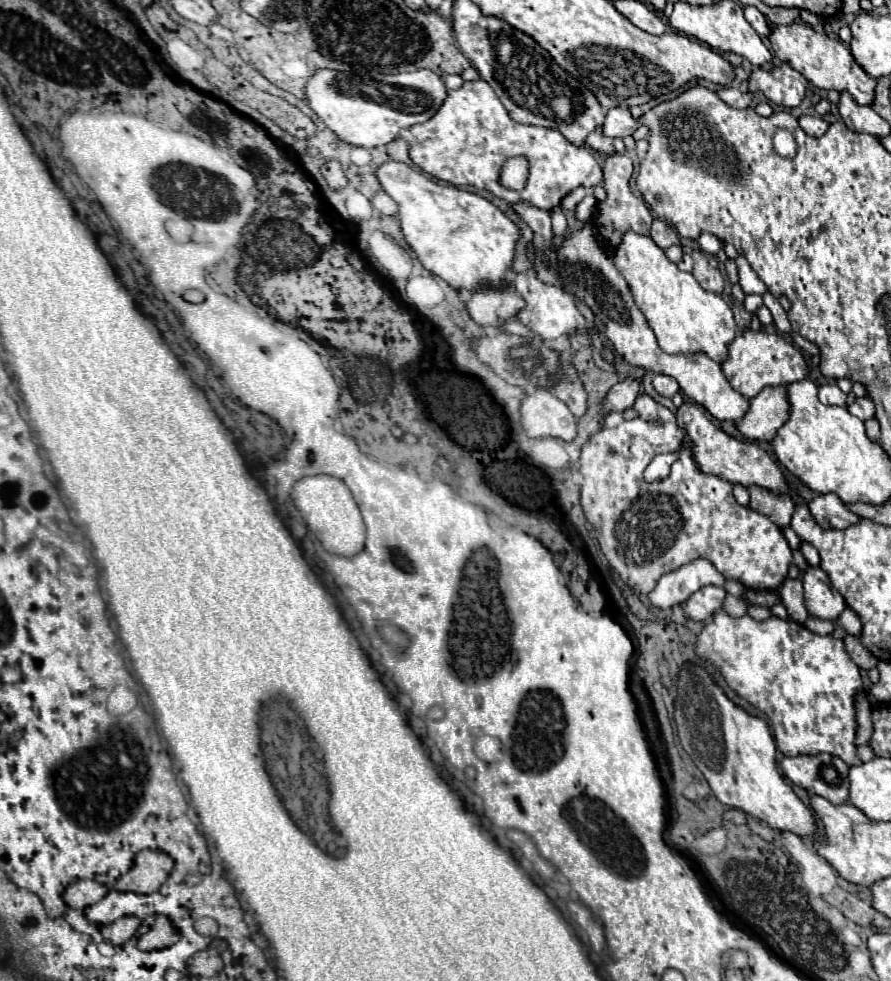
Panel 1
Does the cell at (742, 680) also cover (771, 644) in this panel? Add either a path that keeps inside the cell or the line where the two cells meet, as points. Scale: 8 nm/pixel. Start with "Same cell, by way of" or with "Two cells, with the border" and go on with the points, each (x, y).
Same cell, by way of (755, 666)

